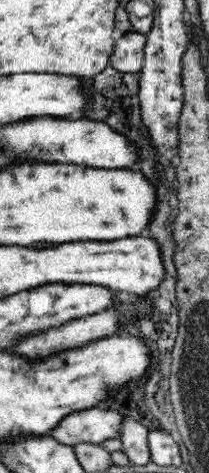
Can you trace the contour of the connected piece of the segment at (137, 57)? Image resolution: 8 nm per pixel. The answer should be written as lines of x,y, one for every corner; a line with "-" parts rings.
129,31
115,41
110,66
121,73
135,74
142,69
146,35

